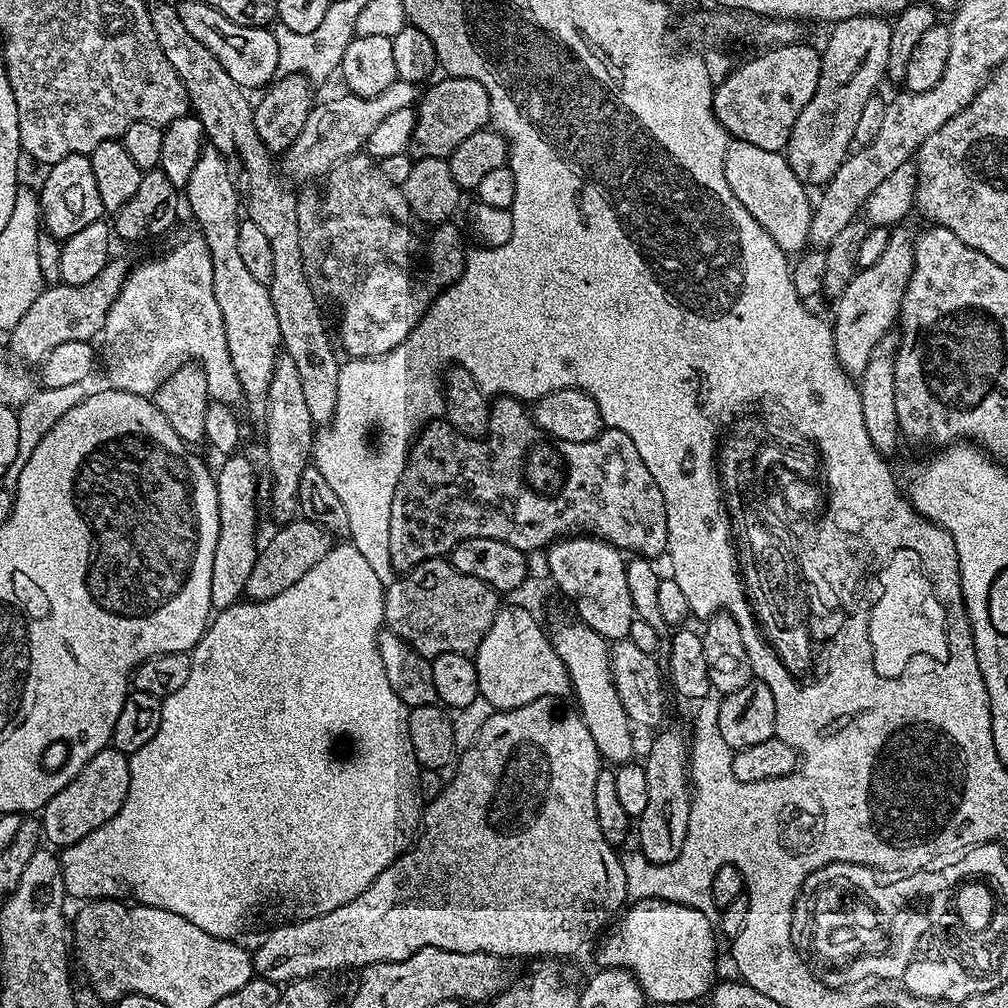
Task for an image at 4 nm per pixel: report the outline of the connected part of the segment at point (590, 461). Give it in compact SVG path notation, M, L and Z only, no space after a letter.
M501 395L499 398L493 399L491 401L490 411L488 414L488 432L482 438L477 438L475 436L464 436L461 432L456 431L451 424L440 418L425 424L424 427L420 429L418 435L415 437L415 439L413 439L409 447L408 459L404 466L404 473L398 482L398 486L394 490L394 502L390 502L390 562L392 563L392 567L396 569L397 573L406 573L411 570L415 564L421 564L421 562L424 560L434 560L437 558L447 557L449 553L451 553L452 548L454 546L458 546L458 542L462 542L466 538L498 538L502 542L506 542L518 550L522 550L525 552L525 554L532 554L532 551L534 551L535 548L540 548L540 550L547 549L549 544L554 544L557 540L563 537L571 536L573 534L584 534L587 533L589 529L600 530L596 528L608 528L608 533L606 533L607 539L611 544L614 545L615 548L621 549L625 553L643 554L649 558L657 558L656 556L663 557L665 553L667 553L668 527L666 526L666 502L664 501L664 495L658 486L658 482L654 478L654 474L650 474L650 469L648 469L646 466L646 462L642 462L642 454L638 454L638 446L634 446L634 442L630 442L630 434L626 434L617 428L605 427L603 431L601 431L600 435L597 436L595 440L591 440L590 442L566 442L565 440L554 440L548 435L547 432L544 432L540 427L537 426L533 413L529 411L529 409L527 412L527 410L524 408L527 407L525 407L521 401L515 400L512 396Z

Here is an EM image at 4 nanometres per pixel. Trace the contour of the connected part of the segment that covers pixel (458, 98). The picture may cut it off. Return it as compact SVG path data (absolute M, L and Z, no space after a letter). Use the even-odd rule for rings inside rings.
M453 76L443 79L438 81L429 92L425 91L418 101L414 134L410 138L407 151L408 155L416 160L425 160L426 158L445 159L451 156L454 150L458 150L458 145L464 139L470 138L470 134L489 127L490 94L486 94L486 86L482 86L482 82L474 82L474 78Z

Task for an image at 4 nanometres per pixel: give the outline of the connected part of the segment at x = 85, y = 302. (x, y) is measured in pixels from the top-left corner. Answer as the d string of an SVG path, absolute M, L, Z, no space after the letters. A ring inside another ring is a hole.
M116 254L106 262L106 266L102 266L102 270L98 270L95 278L90 278L90 282L78 286L61 282L45 287L38 298L34 298L30 310L26 310L26 314L22 314L7 333L9 342L6 347L13 361L36 366L50 354L50 350L54 350L54 346L62 346L62 342L95 341L95 336L97 339L104 331L110 306L114 306L129 271L130 264Z

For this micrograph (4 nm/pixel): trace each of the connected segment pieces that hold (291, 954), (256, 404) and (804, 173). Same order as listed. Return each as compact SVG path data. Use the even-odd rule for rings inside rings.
M540 697L521 708L496 710L478 730L472 747L462 752L453 780L445 783L438 798L431 800L423 809L422 831L415 837L408 851L400 855L386 870L382 870L382 874L378 874L373 884L362 890L358 898L346 902L346 906L338 906L338 910L330 910L321 916L304 916L293 924L280 924L273 932L266 933L264 941L252 952L255 975L259 979L283 986L292 983L293 980L319 977L324 974L320 972L332 972L335 968L363 970L369 964L398 962L410 958L410 954L423 948L485 952L501 958L509 958L508 956L556 958L552 956L572 956L583 944L591 945L609 927L613 917L625 907L629 894L626 874L622 874L622 862L617 849L610 842L606 842L606 838L602 838L602 829L598 827L598 810L594 810L594 782L598 782L602 757L598 746L594 746L594 738L590 738L590 730L580 717L579 711L569 708L554 697Z
M205 146L200 151L198 162L194 162L194 170L190 172L186 208L187 211L188 208L192 211L193 218L200 223L199 231L206 242L206 250L210 250L210 262L214 270L214 298L218 298L218 310L222 310L230 362L234 362L234 374L238 374L245 403L256 422L260 422L266 414L270 378L276 358L281 355L282 345L278 318L274 315L274 302L270 302L268 285L258 282L250 275L242 263L242 254L238 251L242 196L238 184L232 181L231 171L233 169L217 148Z
M855 16L835 21L820 52L820 73L814 98L806 102L788 139L786 157L790 169L807 186L823 186L838 174L838 166L850 154L857 123L876 87L885 83L890 58L891 23L883 16Z

